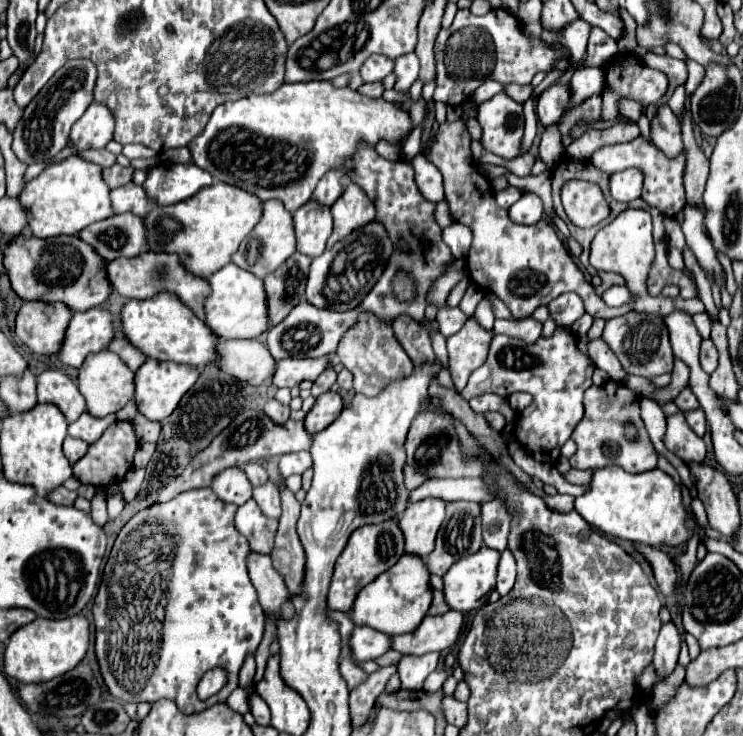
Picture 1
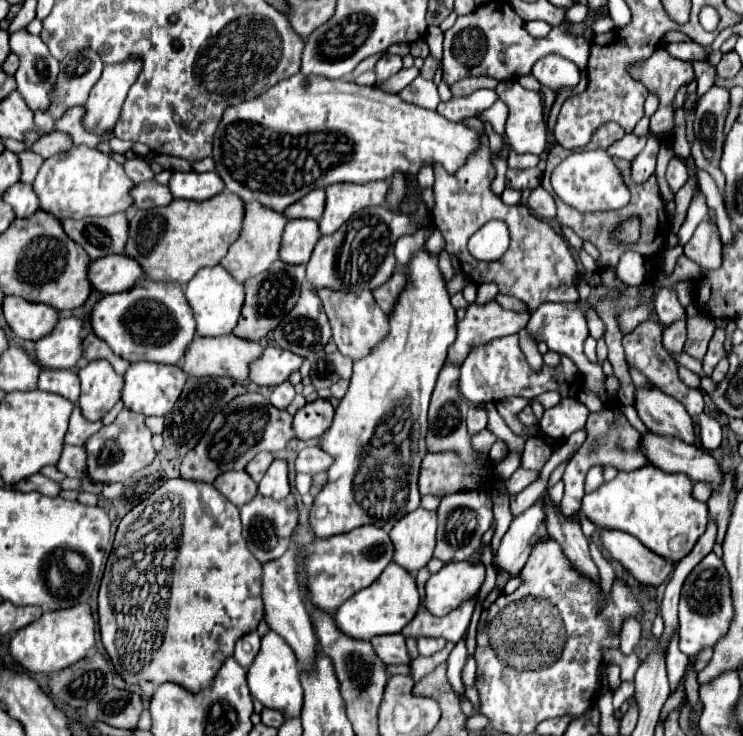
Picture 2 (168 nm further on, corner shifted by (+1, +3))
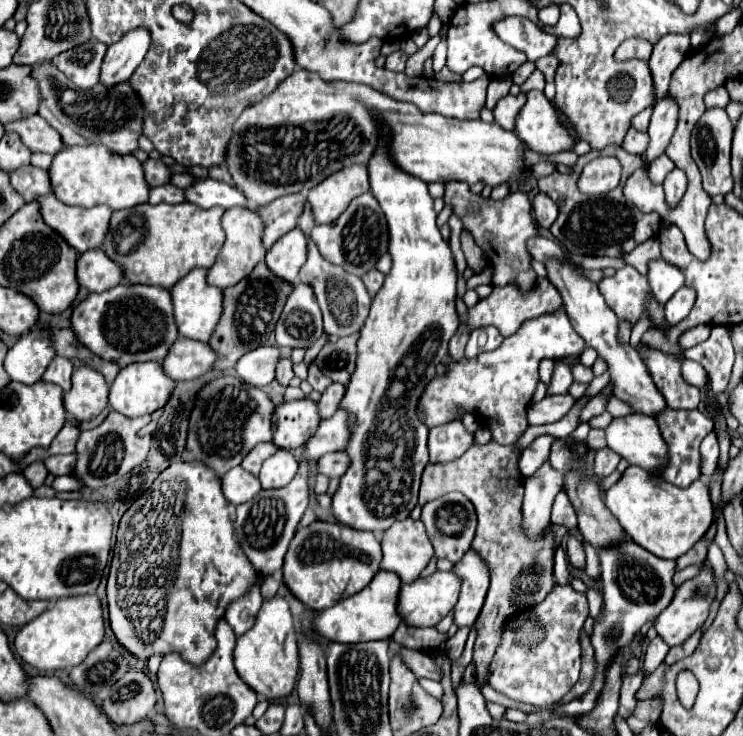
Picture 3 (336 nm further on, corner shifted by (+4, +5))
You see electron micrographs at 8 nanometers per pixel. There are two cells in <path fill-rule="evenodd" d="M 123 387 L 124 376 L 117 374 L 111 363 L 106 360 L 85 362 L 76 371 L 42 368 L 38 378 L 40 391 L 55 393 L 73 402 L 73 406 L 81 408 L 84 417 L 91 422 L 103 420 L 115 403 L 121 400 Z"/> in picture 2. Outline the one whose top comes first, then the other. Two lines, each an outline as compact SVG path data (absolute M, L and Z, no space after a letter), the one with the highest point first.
M93 360L77 368L80 380L78 407L88 421L103 420L121 400L124 376L117 374L106 360Z
M42 368L38 378L38 389L46 393L55 393L73 402L73 406L78 406L80 380L75 370Z

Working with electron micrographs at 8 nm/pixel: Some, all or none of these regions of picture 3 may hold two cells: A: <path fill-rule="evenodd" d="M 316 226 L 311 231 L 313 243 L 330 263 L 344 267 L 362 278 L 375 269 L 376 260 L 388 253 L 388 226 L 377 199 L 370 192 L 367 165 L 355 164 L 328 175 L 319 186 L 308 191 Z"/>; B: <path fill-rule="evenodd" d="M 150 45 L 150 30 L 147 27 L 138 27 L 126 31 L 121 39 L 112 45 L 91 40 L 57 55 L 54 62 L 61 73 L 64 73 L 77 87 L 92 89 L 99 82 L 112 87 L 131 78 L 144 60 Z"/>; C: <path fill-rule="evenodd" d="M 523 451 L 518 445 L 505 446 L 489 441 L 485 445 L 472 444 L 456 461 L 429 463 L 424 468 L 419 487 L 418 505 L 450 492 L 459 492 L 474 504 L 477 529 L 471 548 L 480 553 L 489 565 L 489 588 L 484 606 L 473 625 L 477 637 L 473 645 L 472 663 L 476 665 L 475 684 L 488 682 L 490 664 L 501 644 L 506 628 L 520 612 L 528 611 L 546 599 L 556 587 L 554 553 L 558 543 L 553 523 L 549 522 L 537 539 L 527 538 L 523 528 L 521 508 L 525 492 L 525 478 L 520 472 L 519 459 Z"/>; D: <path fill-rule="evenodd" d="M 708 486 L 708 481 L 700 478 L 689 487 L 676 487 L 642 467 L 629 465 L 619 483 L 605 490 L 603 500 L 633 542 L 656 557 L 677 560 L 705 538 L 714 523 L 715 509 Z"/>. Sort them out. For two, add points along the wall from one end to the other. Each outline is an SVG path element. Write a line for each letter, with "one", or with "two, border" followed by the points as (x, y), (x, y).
A: two, border (369, 192), (366, 191), (356, 196), (331, 222), (316, 224)
B: two, border (109, 45), (102, 59), (98, 77), (100, 81)
C: one
D: one

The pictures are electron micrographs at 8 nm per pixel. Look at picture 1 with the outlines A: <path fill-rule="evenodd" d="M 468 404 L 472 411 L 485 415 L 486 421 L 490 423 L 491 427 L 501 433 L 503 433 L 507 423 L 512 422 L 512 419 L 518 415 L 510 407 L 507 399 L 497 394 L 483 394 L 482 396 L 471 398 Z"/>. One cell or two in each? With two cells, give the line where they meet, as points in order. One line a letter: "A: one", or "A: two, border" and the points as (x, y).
A: two, border (486, 415), (489, 411), (499, 412), (507, 422)

